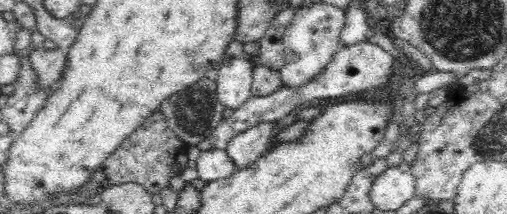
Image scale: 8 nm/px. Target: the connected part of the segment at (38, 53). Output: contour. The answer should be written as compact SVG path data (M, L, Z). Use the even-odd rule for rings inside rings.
M37 46L29 55L31 65L37 73L37 81L41 87L55 86L61 80L67 54L59 47L45 49L43 46Z

